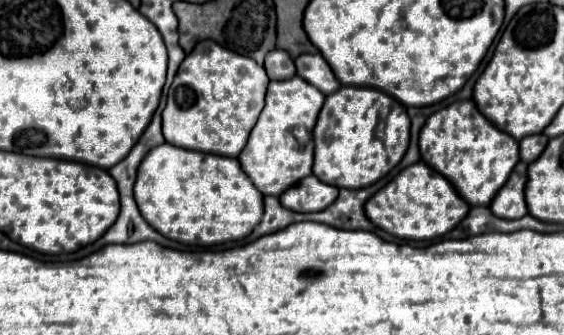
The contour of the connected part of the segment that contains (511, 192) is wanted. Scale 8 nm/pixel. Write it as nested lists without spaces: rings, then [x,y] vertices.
[[[519,161],[513,173],[509,175],[505,187],[501,187],[501,191],[495,195],[495,199],[489,205],[493,215],[501,219],[519,219],[527,215],[525,193],[523,193],[525,183],[527,183],[527,163]]]

